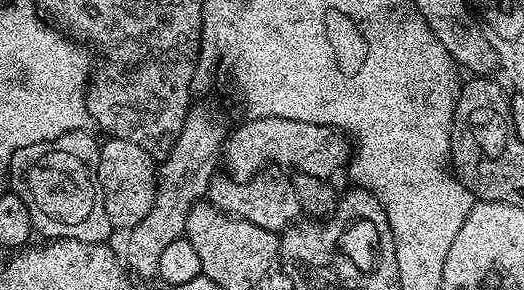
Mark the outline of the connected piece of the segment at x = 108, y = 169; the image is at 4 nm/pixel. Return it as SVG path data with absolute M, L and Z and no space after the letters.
M108 137L99 147L99 188L101 205L112 227L130 231L149 216L149 208L155 203L157 162L144 148L129 140Z

